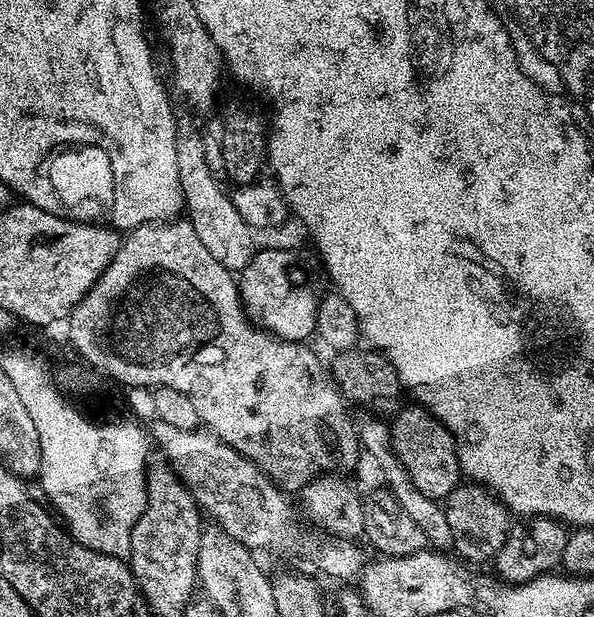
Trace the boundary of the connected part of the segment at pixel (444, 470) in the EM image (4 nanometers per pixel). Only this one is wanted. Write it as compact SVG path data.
M420 405L402 406L392 416L392 447L398 460L405 466L415 488L423 496L443 501L462 482L461 466L457 456L457 440L440 419Z

